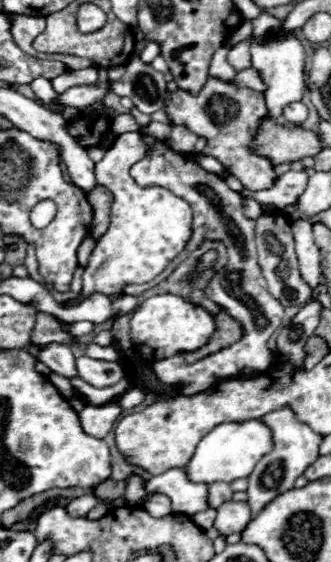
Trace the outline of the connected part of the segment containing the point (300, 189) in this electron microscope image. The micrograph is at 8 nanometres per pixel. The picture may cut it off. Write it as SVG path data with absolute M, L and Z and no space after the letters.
M286 171L276 179L276 183L270 189L264 191L248 191L244 189L246 197L254 197L260 203L274 205L276 209L284 209L288 205L294 205L296 199L304 193L304 187L308 183L308 173L306 171Z

